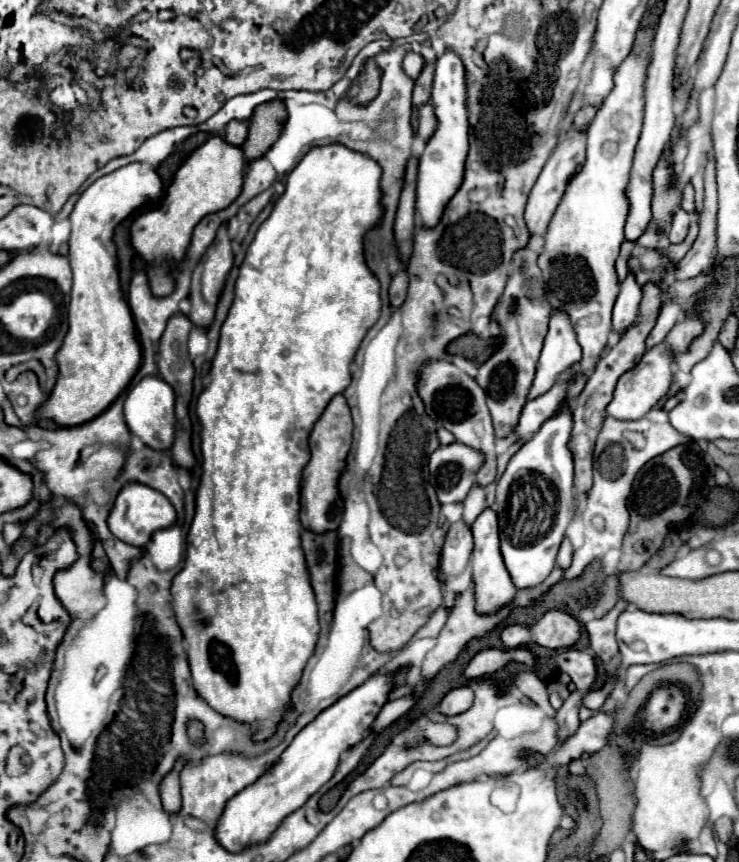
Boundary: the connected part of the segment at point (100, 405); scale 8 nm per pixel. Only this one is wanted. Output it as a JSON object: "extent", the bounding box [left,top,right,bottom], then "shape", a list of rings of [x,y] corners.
{"extent":[38,162,162,426],"shape":[[[132,162],[128,166],[122,166],[120,170],[114,170],[112,174],[106,174],[98,178],[94,184],[90,184],[78,198],[72,214],[70,214],[70,240],[68,240],[68,260],[74,276],[72,286],[72,302],[68,312],[68,334],[64,338],[62,348],[58,350],[58,382],[52,390],[52,396],[40,406],[38,416],[40,418],[52,418],[60,426],[78,426],[84,424],[98,414],[102,414],[118,396],[120,392],[130,384],[132,376],[136,374],[140,362],[142,362],[142,350],[140,342],[136,338],[136,326],[132,312],[128,308],[128,302],[124,298],[124,292],[120,288],[120,272],[118,272],[118,252],[114,244],[114,230],[122,220],[126,220],[132,212],[142,208],[150,200],[158,200],[162,196],[162,178],[156,170],[142,170],[140,162]]]}

